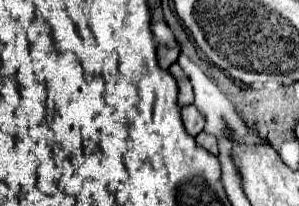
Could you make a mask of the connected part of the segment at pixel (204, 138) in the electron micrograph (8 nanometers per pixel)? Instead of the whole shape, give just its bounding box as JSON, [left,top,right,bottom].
[195,133,219,155]

